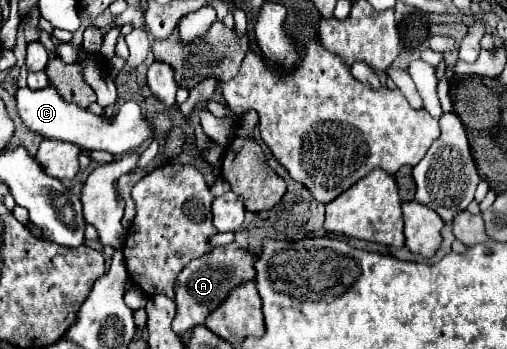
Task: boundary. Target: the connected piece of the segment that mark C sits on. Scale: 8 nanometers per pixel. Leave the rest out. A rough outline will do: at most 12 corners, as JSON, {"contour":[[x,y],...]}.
{"contour":[[54,85],[16,91],[22,125],[86,151],[128,153],[164,133],[134,101],[116,119],[64,101]]}

